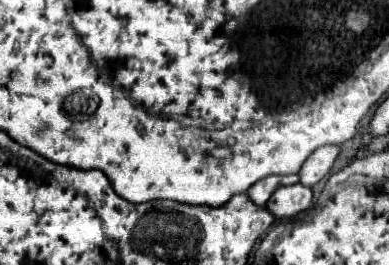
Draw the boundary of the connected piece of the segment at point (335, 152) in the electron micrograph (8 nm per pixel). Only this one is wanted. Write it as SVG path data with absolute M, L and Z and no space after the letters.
M321 146L317 148L303 164L299 172L299 182L303 186L315 186L333 166L335 158L339 156L339 146Z

